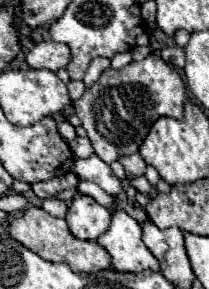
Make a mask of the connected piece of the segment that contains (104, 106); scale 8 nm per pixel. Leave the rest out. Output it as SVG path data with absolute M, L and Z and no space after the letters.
M149 54L139 62L123 66L121 70L105 68L99 80L73 102L73 110L81 118L81 124L85 124L95 154L111 164L119 156L139 152L139 146L157 118L171 116L175 120L183 120L185 100L185 82L179 72L163 62L159 54Z

